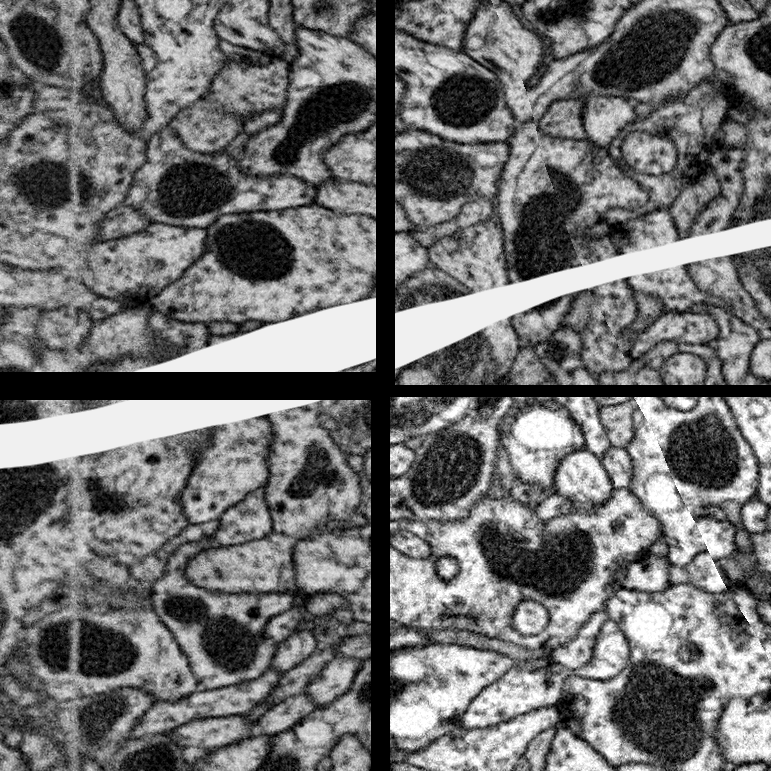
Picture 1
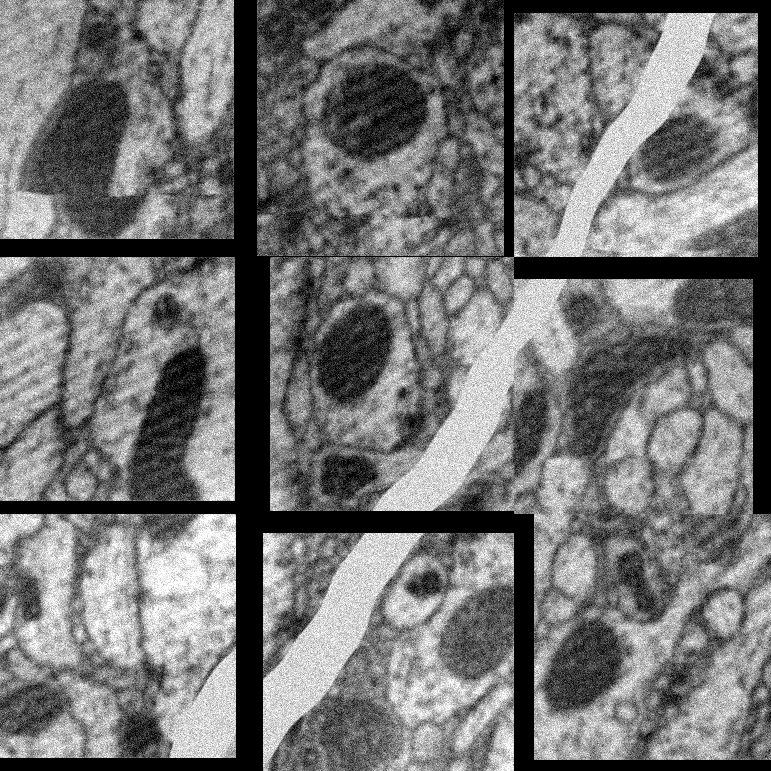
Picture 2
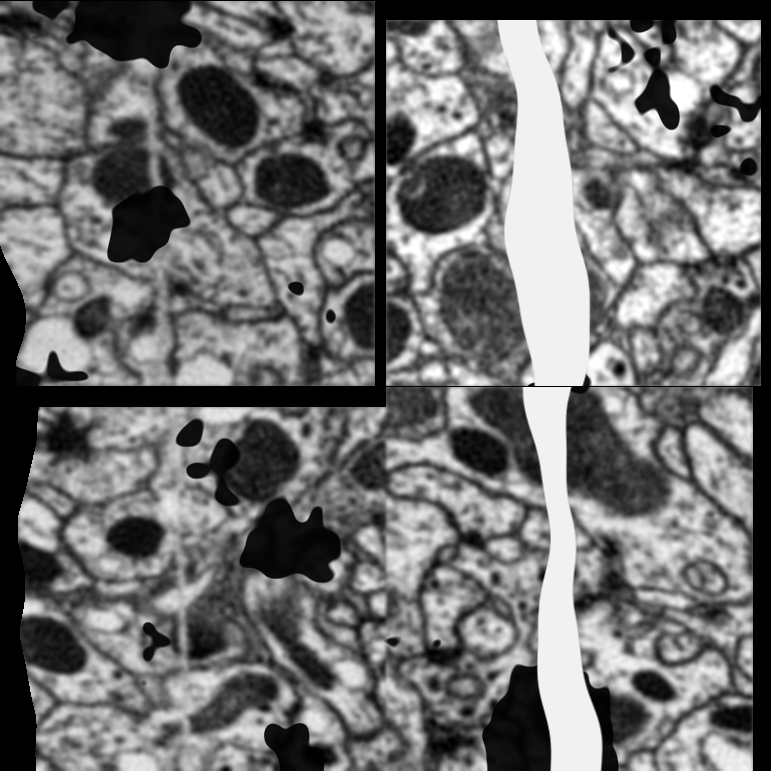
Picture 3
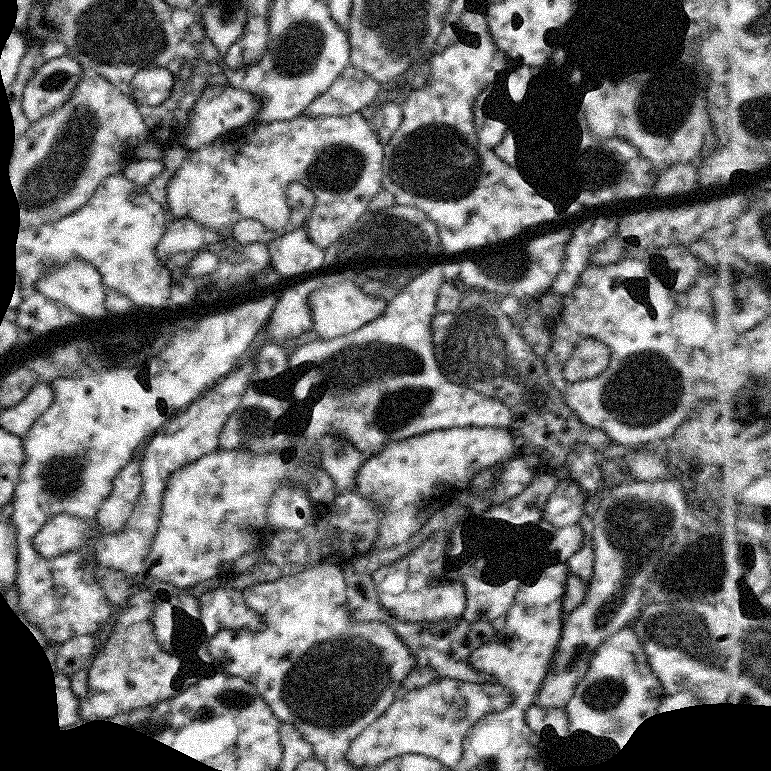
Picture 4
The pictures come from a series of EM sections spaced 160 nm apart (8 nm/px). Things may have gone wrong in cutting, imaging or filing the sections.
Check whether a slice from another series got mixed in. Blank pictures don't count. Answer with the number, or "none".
2

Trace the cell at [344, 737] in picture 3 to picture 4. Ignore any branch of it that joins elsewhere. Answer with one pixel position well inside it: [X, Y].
[617, 697]

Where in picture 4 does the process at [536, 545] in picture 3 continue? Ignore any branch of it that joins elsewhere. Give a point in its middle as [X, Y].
[340, 460]

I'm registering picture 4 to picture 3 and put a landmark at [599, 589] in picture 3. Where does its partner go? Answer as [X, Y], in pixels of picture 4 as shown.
[318, 554]

